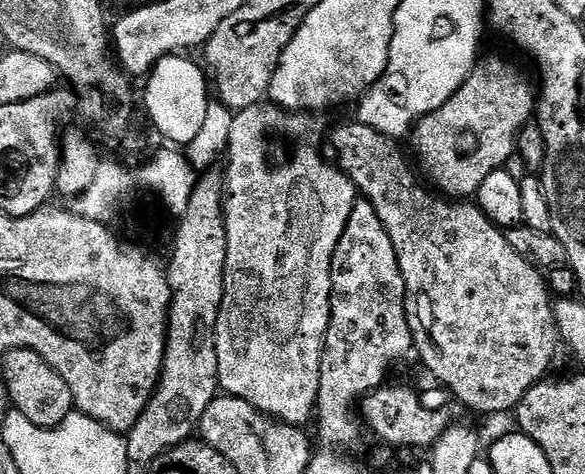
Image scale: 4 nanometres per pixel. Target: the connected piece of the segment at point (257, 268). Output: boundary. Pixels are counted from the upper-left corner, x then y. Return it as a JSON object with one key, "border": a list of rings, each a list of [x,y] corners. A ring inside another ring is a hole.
{"border":[[[259,104],[252,108],[244,108],[234,115],[232,136],[228,161],[224,166],[226,180],[226,235],[228,236],[228,256],[226,257],[226,275],[224,276],[224,300],[222,311],[216,324],[216,360],[218,361],[218,385],[231,398],[239,398],[252,404],[261,414],[269,414],[289,426],[305,427],[306,421],[313,419],[320,392],[320,364],[322,349],[326,343],[326,333],[330,323],[330,293],[332,292],[332,260],[336,248],[340,244],[340,236],[344,236],[344,228],[348,224],[348,216],[352,216],[352,208],[359,201],[360,191],[352,184],[350,177],[339,170],[333,161],[322,159],[322,154],[314,146],[302,146],[290,162],[283,166],[270,166],[270,134],[287,134],[290,138],[310,138],[317,132],[318,126],[311,115],[306,112],[287,112],[281,106]]]}

